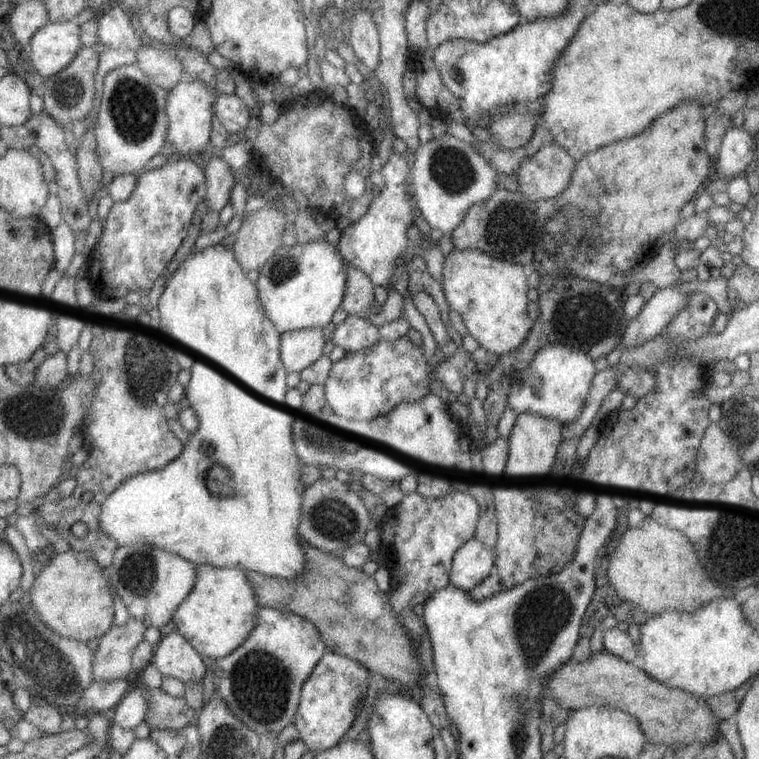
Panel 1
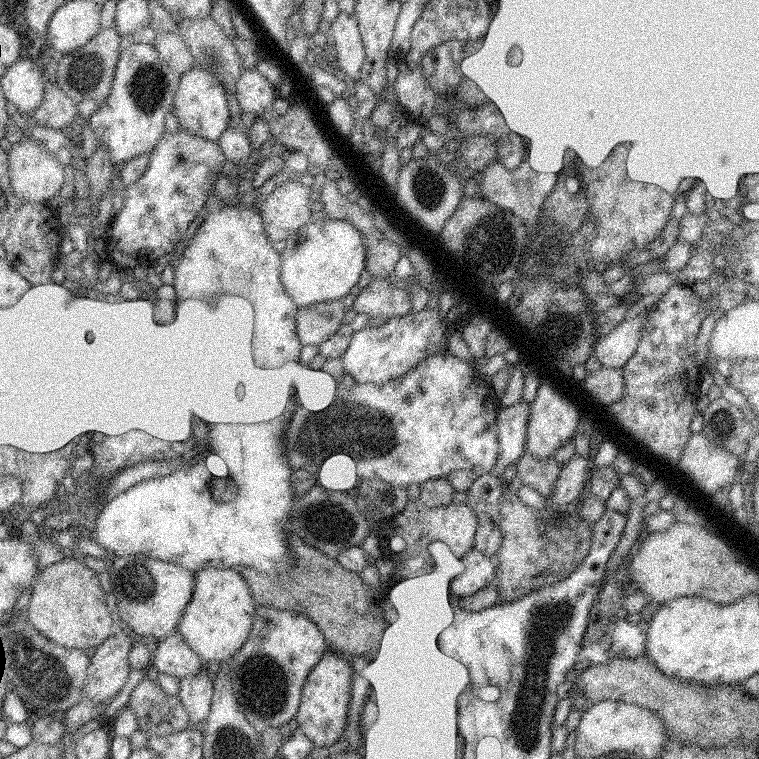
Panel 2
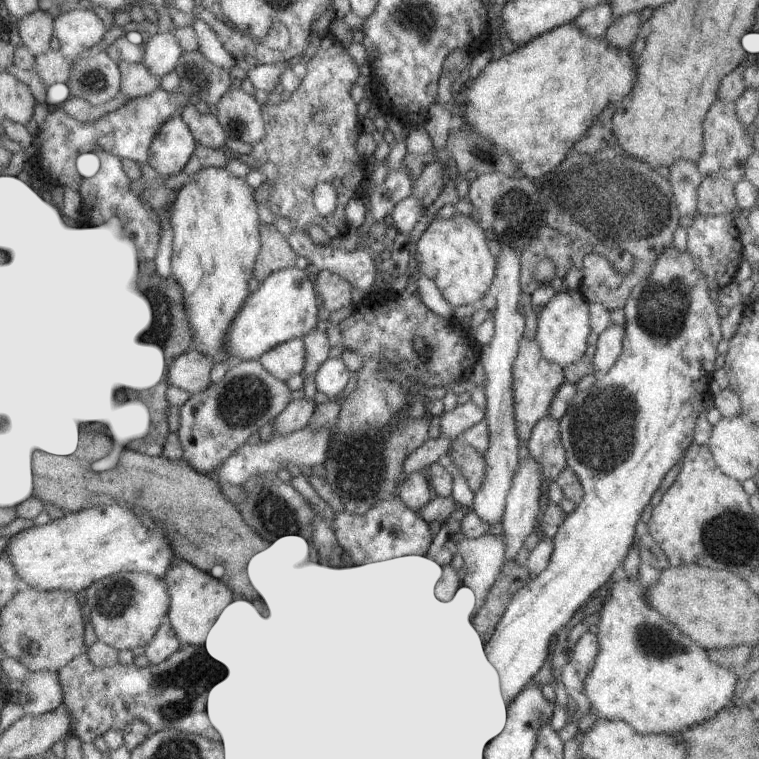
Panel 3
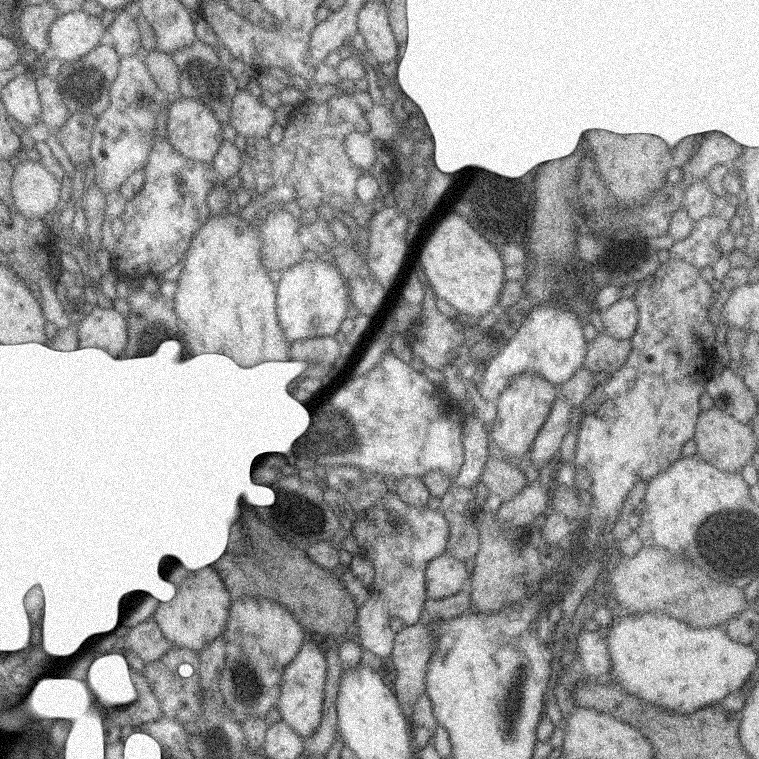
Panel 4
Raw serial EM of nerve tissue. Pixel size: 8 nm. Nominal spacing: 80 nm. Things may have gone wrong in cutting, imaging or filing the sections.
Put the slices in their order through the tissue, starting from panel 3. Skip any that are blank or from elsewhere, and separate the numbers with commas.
3, 4, 2, 1

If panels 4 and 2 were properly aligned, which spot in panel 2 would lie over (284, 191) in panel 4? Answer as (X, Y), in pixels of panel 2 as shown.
(292, 163)

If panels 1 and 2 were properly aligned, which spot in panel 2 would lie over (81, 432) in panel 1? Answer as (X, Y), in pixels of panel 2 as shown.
(84, 438)

